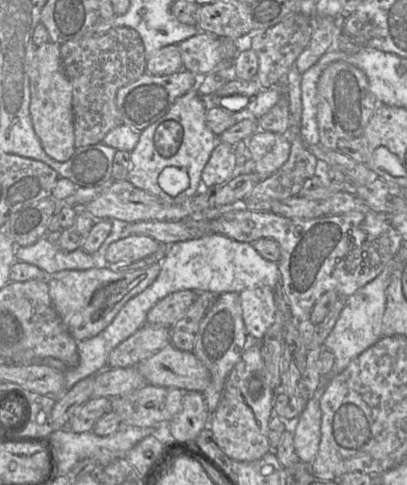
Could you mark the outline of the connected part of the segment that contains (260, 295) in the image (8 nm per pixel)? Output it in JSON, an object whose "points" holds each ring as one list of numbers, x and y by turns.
{"points":[[268,286,245,289,239,293,244,325,250,341,261,341,275,322,276,297]]}

